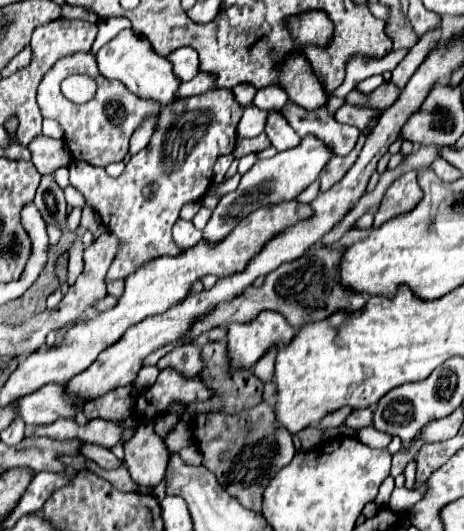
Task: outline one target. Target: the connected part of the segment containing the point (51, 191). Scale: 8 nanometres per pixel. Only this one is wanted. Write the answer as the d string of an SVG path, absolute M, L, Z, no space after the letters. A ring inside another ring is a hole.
M44 174L40 186L34 196L34 204L40 210L46 224L62 224L62 232L66 232L66 200L62 188L56 184L54 174Z

